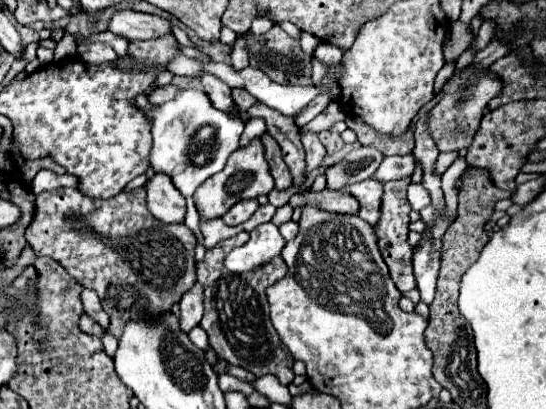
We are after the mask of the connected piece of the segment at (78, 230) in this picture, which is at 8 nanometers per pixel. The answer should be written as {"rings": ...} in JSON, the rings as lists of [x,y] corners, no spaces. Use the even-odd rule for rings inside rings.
{"rings":[[[143,186],[109,200],[83,196],[77,188],[43,192],[25,238],[37,256],[59,262],[81,286],[99,294],[111,320],[109,332],[117,340],[129,320],[163,316],[195,284],[193,232],[185,224],[165,224],[149,214]]]}

